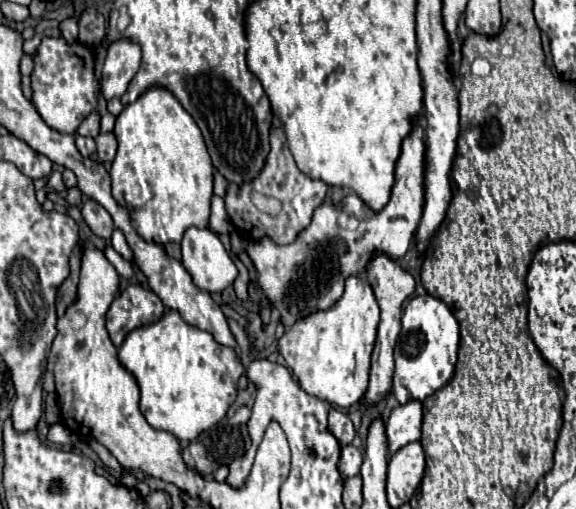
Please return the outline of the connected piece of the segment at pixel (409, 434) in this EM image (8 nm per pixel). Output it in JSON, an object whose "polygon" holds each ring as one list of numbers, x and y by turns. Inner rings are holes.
{"polygon":[[418,400,394,408,386,424,388,450,394,454,402,446,420,440,420,426,422,426,422,404]]}

